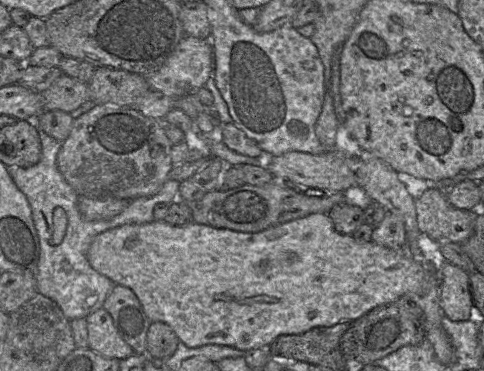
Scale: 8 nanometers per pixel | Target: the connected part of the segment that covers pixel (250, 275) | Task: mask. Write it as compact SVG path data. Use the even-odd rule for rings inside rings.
M325 213L310 214L256 233L220 229L195 222L183 226L173 226L163 220L145 224L126 224L97 235L88 249L87 259L95 271L109 278L115 285L131 289L148 319L151 322L169 325L179 341L189 348L213 344L233 347L244 352L257 348L267 349L281 335L298 335L315 327L331 327L341 322L353 322L372 309L392 303L403 295L414 293L422 296L427 292L427 270L421 262L416 261L406 251L393 250L372 240L359 242L352 235L341 234Z

